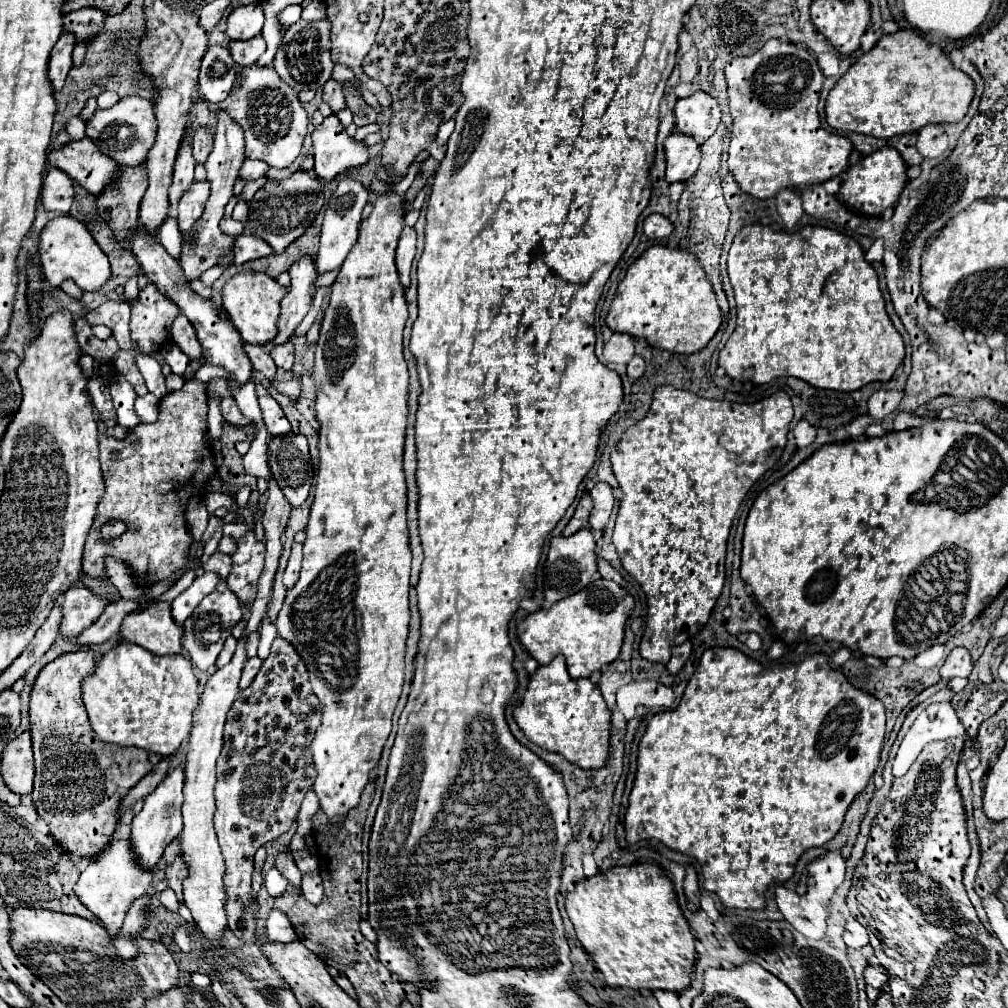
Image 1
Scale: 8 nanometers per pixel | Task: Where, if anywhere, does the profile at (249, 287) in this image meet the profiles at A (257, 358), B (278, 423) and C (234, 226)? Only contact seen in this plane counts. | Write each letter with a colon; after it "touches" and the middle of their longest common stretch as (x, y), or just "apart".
A: touches (256, 344)
B: apart
C: apart

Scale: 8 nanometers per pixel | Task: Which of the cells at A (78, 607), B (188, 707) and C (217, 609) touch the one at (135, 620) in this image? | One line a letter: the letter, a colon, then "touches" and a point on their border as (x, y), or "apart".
A: apart
B: touches (150, 650)
C: touches (182, 640)

